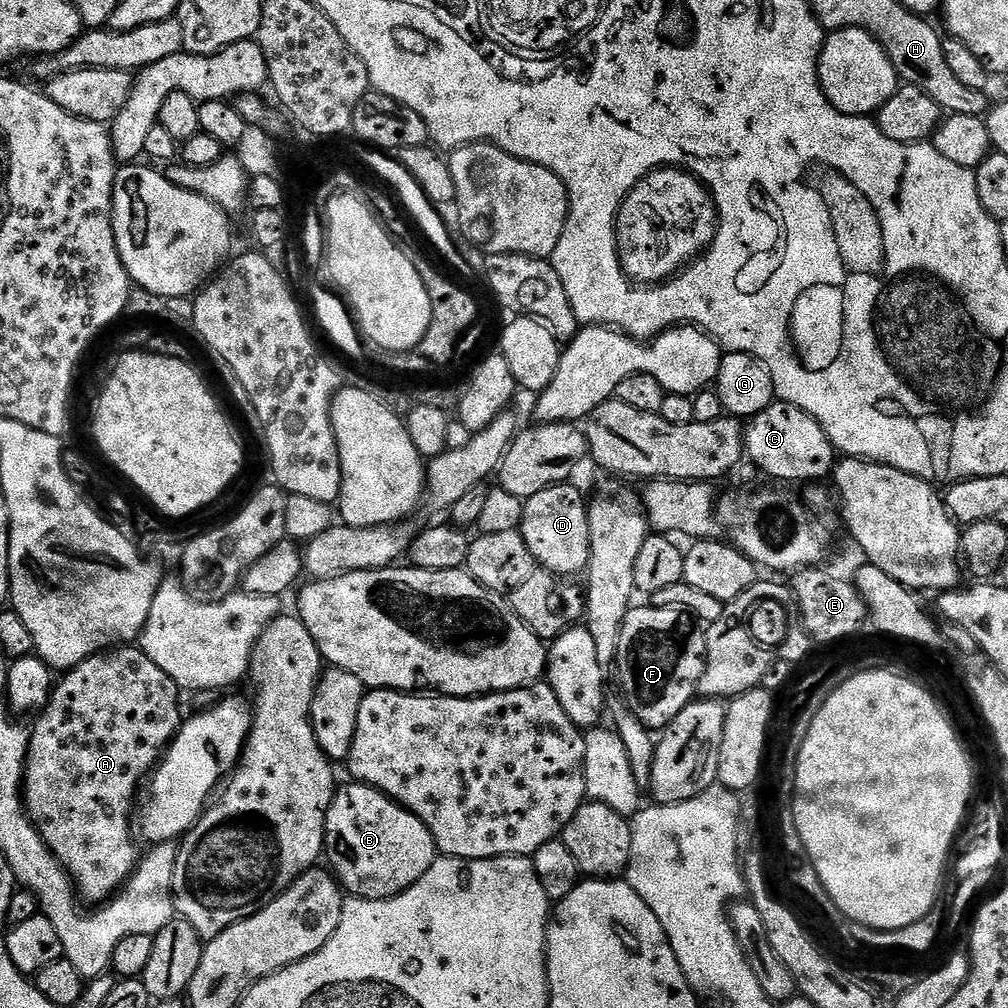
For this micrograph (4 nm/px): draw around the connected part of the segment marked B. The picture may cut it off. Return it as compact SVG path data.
M359 782L337 787L326 814L324 851L341 889L361 900L401 896L438 858L430 830L410 809Z

